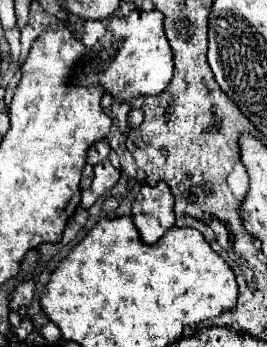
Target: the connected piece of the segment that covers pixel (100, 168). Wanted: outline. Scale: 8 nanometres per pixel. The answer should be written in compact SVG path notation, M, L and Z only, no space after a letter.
M104 159L102 163L98 163L94 167L94 179L92 179L92 187L88 191L82 193L82 201L80 201L80 207L82 209L90 209L94 205L94 201L99 199L111 190L120 177L120 171L112 167L112 163L108 159Z

